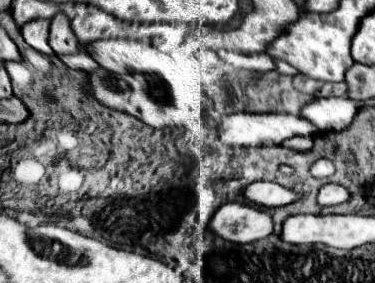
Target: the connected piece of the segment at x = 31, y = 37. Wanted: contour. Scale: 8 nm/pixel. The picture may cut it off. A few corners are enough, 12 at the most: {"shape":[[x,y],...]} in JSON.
{"shape":[[35,19],[23,27],[25,41],[39,53],[49,47],[49,19]]}

